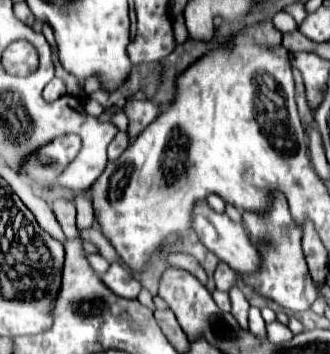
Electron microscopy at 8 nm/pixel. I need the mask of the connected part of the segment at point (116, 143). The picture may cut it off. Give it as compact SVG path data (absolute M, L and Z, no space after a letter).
M119 132L119 134L115 136L115 140L109 144L109 150L107 150L109 161L113 162L113 160L117 160L117 158L127 150L127 146L131 144L127 138L129 138L127 132Z

